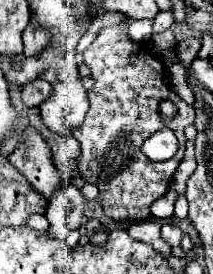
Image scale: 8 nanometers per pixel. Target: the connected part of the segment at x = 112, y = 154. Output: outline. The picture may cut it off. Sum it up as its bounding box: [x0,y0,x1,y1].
[74,29,194,221]

